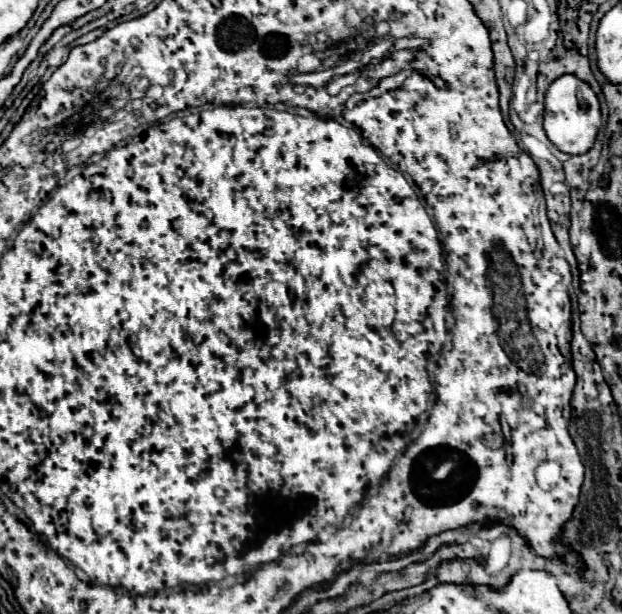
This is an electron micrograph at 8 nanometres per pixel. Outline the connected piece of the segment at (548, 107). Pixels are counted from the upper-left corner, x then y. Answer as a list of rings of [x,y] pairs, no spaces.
[[[563,75],[551,83],[551,87],[545,93],[545,135],[559,151],[567,155],[587,153],[595,143],[599,125],[601,125],[599,101],[585,81],[573,75]]]

